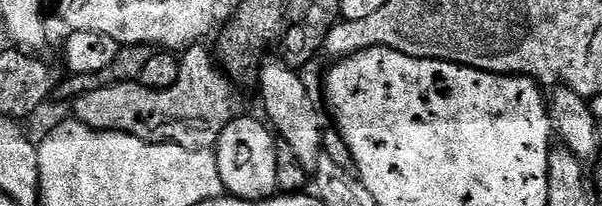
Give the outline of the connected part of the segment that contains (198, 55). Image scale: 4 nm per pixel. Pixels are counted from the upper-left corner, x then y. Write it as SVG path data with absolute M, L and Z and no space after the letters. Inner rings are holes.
M196 43L182 54L179 66L179 78L173 87L168 89L146 89L138 83L101 87L101 91L89 91L85 95L74 98L73 117L82 125L90 129L101 129L109 133L128 133L142 141L152 141L162 145L176 145L186 149L214 150L219 144L221 131L234 121L237 116L235 110L236 86L230 77L217 64L216 58L202 44Z

